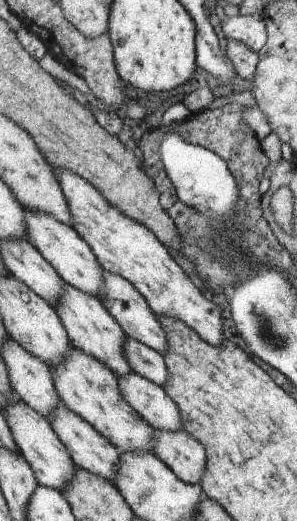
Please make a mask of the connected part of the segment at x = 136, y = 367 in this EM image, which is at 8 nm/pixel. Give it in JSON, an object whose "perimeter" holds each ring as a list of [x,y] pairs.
{"perimeter":[[[131,337],[125,339],[125,358],[129,367],[134,373],[157,383],[159,386],[165,386],[167,379],[169,379],[169,373],[164,361],[164,356],[155,351],[155,349],[147,347]]]}

